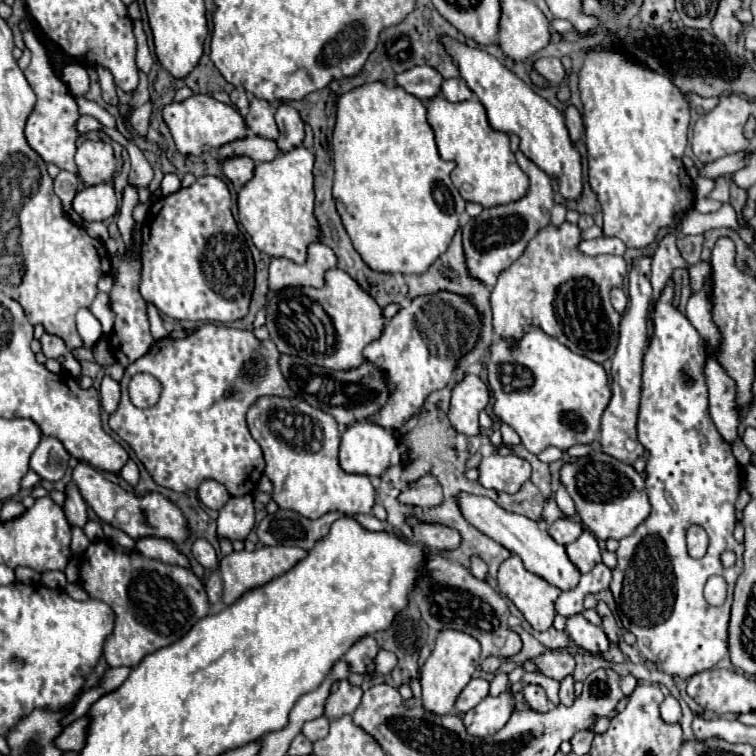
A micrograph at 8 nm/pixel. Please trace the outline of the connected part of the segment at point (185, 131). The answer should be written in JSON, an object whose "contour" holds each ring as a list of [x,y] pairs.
{"contour":[[[191,96],[183,102],[171,102],[163,108],[163,120],[171,130],[177,150],[191,156],[199,156],[209,148],[221,148],[223,144],[239,140],[247,134],[247,126],[241,114],[213,96]]]}

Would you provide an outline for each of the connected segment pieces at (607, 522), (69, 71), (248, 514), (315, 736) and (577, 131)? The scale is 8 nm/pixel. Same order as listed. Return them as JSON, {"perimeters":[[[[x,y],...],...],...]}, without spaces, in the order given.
{"perimeters":[[[[601,450],[579,458],[573,464],[561,468],[561,482],[573,498],[581,522],[601,540],[621,540],[649,516],[649,500],[643,486],[643,476],[635,472],[631,464],[623,464]]],[[[67,64],[61,72],[61,80],[67,84],[73,96],[85,96],[89,90],[89,76],[81,64]]],[[[251,494],[229,498],[229,502],[219,510],[217,518],[217,538],[227,540],[245,540],[251,528],[255,526],[255,510]]],[[[319,716],[319,718],[315,718],[315,720],[309,720],[309,722],[303,726],[303,734],[305,734],[311,742],[327,736],[327,732],[329,732],[329,720],[327,720],[325,716]]],[[[575,106],[565,108],[565,122],[567,122],[573,144],[577,144],[579,138],[583,136],[583,118],[581,118],[581,114],[579,114],[579,110]]]]}

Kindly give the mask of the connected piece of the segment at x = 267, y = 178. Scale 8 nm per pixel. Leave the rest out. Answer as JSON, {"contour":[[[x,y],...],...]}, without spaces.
{"contour":[[[299,146],[291,152],[285,152],[277,156],[271,162],[259,162],[255,166],[253,178],[239,190],[237,194],[237,210],[239,210],[239,222],[253,238],[253,244],[269,254],[269,256],[285,256],[297,264],[301,264],[307,258],[307,246],[311,242],[319,242],[319,224],[313,216],[313,152]]]}

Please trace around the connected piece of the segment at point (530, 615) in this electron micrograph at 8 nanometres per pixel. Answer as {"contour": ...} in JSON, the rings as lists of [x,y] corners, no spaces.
{"contour":[[[511,554],[511,556],[499,566],[499,576],[497,576],[497,580],[499,580],[499,590],[501,590],[501,594],[507,596],[507,598],[521,610],[521,614],[525,616],[525,620],[527,620],[535,630],[547,630],[547,628],[553,624],[553,618],[555,618],[555,608],[553,608],[553,604],[555,604],[557,596],[561,594],[561,590],[555,588],[555,586],[551,586],[551,584],[547,584],[541,576],[537,576],[537,574],[525,570],[519,556]]]}

